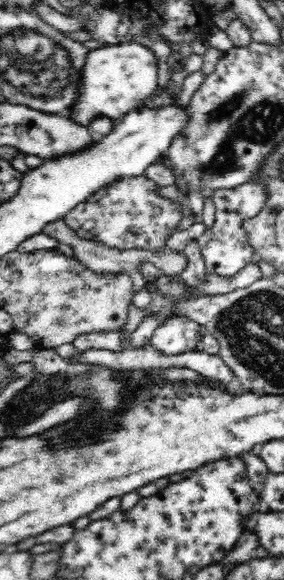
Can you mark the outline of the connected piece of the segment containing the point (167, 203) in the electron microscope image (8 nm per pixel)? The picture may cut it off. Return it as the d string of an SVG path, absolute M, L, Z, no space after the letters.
M140 175L110 183L77 205L64 218L67 226L83 239L92 239L112 249L145 249L157 252L165 248L168 237L176 231L182 206L155 192L157 184Z

